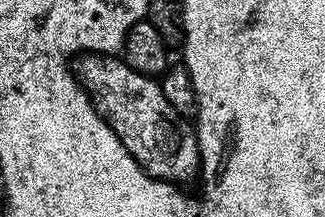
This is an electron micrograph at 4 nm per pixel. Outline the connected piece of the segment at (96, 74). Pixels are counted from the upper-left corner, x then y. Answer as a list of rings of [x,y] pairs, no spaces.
[[[85,53],[80,56],[76,64],[75,74],[84,87],[85,92],[89,94],[89,99],[93,102],[93,108],[101,114],[107,121],[109,128],[119,137],[119,141],[135,157],[135,161],[152,179],[161,179],[165,183],[175,183],[186,185],[198,178],[199,168],[201,166],[201,150],[197,148],[197,133],[192,122],[187,121],[186,116],[180,115],[163,97],[163,89],[156,78],[135,73],[125,64],[124,58],[106,57],[104,55],[94,55]]]

